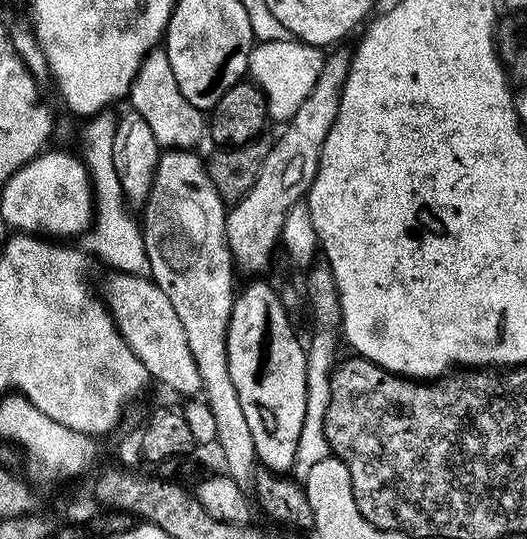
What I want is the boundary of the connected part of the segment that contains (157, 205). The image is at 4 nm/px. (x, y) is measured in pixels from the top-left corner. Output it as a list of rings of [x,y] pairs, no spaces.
[[[165,149],[156,161],[152,187],[142,203],[142,209],[144,209],[142,229],[146,256],[150,260],[150,278],[158,288],[162,288],[162,292],[166,292],[174,312],[178,312],[178,320],[182,320],[182,328],[186,328],[186,342],[190,344],[190,356],[194,356],[194,364],[198,364],[202,398],[208,403],[210,412],[214,412],[216,442],[224,453],[223,469],[229,478],[233,478],[240,486],[247,487],[253,481],[253,475],[258,469],[258,459],[254,448],[254,436],[250,436],[250,427],[246,425],[246,415],[242,413],[242,404],[238,400],[234,380],[230,380],[226,352],[228,321],[232,315],[234,301],[234,289],[232,290],[234,263],[224,231],[226,203],[214,188],[203,157],[199,158],[192,150]]]

